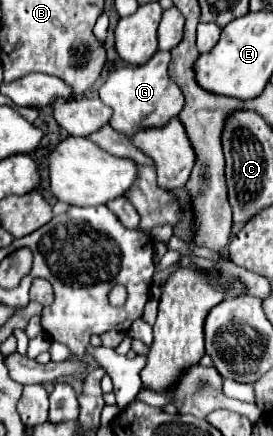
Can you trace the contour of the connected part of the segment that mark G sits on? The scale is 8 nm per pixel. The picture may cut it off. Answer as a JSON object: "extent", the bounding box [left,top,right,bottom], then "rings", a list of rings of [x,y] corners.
{"extent":[99,51,183,137],"rings":[[[157,51],[141,67],[119,67],[111,71],[107,81],[99,89],[99,97],[105,105],[113,109],[109,125],[117,133],[133,137],[137,131],[141,131],[141,125],[145,129],[165,127],[173,117],[179,115],[179,111],[183,109],[183,93],[167,75],[169,61],[171,61],[169,51]]]}

